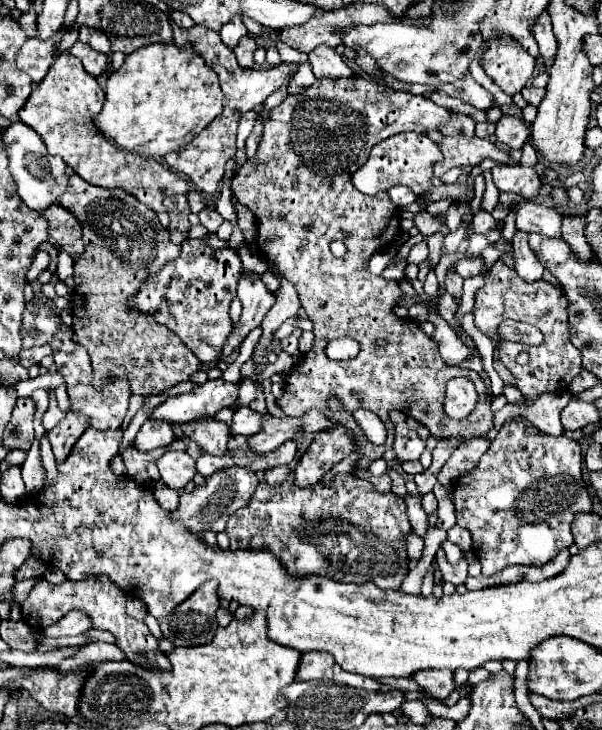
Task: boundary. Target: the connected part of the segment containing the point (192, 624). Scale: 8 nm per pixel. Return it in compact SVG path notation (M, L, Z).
M203 583L189 599L173 609L173 615L159 619L161 633L177 647L205 645L217 631L215 613L219 609L217 583Z

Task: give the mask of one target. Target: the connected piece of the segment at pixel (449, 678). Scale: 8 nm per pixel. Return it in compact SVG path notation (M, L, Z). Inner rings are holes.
M419 671L417 675L413 675L413 679L421 685L421 689L431 693L439 701L447 699L449 693L455 691L453 671Z

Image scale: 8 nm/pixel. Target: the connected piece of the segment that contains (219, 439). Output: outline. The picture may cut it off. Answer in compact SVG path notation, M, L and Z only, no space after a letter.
M203 417L203 419L195 419L189 423L179 423L181 431L197 441L205 453L211 455L219 455L223 457L227 453L227 439L229 439L229 427L227 423L215 419L215 417Z

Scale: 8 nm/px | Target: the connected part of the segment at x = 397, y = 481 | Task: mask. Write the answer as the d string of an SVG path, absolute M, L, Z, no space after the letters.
M387 467L387 473L389 473L389 475L391 475L391 479L393 479L393 487L391 487L391 491L393 491L393 493L397 493L397 495L401 495L401 497L405 497L405 495L407 495L407 489L405 489L403 473L399 473L399 471L391 469L391 467Z

